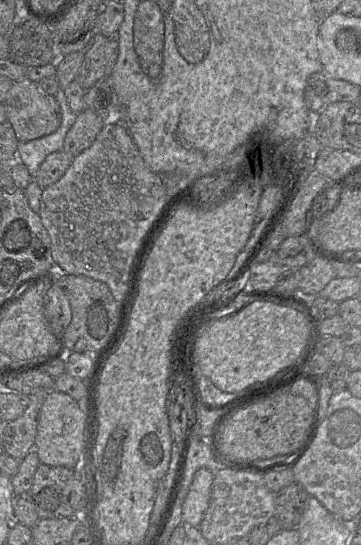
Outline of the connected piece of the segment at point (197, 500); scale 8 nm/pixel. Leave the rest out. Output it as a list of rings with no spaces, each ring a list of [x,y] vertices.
[[[207,468],[195,472],[182,504],[182,524],[199,527],[209,505],[214,472]]]

